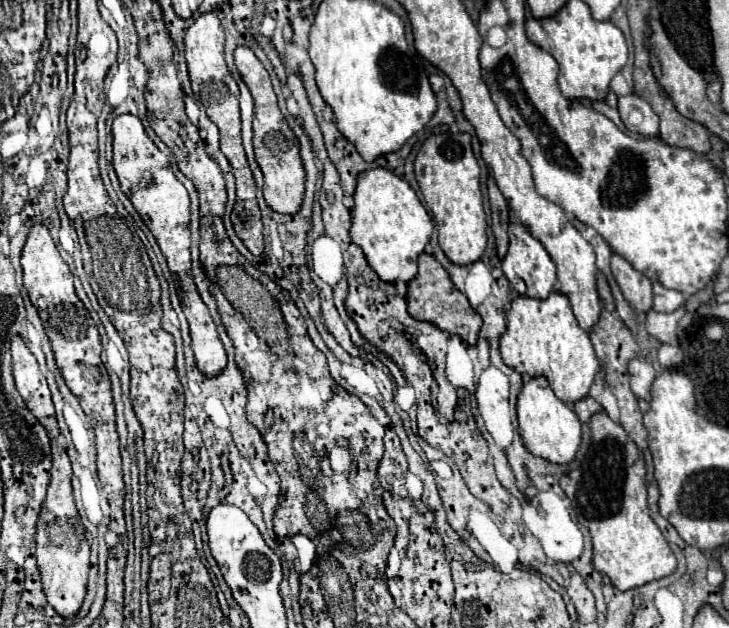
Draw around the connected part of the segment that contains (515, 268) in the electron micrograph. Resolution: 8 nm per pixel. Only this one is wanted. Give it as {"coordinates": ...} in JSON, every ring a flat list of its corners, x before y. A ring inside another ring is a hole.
{"coordinates":[[513,225,509,227,509,251,503,259,503,273,513,283,513,291,517,295,527,295,531,299,547,299,549,293,555,289,557,277,555,277,555,263,543,249,543,245,529,235,529,231,523,225]]}

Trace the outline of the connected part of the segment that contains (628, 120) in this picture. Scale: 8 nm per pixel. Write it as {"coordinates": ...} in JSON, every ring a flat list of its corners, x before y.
{"coordinates":[[637,93,619,97,619,115,631,133,641,133,645,137,655,137,659,133,659,117]]}

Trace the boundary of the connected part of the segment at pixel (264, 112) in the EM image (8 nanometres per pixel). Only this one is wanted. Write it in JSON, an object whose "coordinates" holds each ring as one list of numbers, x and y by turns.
{"coordinates":[[245,45,237,47,235,53,235,67,241,73,245,85,249,87,253,101,255,101,255,117,253,117,253,149,255,159,263,171,263,197,267,205,277,213,295,213,301,207,303,191,305,191,305,171,299,157,299,141,295,139,293,131,289,129,283,113,277,107,277,97,271,87,269,73,253,55,253,51]]}

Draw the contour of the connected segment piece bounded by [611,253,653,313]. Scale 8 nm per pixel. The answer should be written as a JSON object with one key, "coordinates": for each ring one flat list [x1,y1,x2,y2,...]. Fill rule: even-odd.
{"coordinates":[[615,253,611,257,611,271,623,297,629,301,629,305,633,305,635,311,647,313,653,309,651,281,643,273,635,271,623,257]]}

